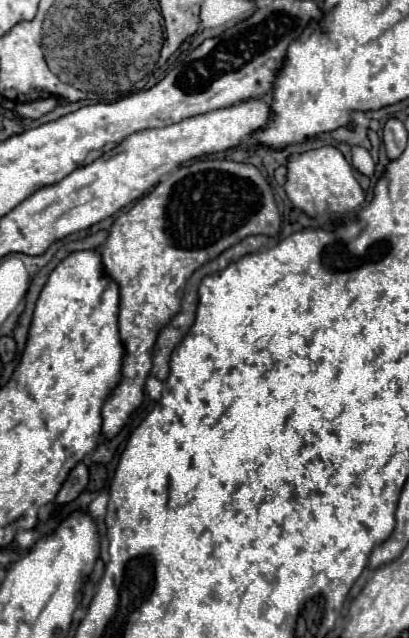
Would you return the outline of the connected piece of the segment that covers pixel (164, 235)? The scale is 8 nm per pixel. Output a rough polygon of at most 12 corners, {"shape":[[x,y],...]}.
{"shape":[[195,160],[113,222],[113,438],[187,278],[281,214],[253,164]]}

